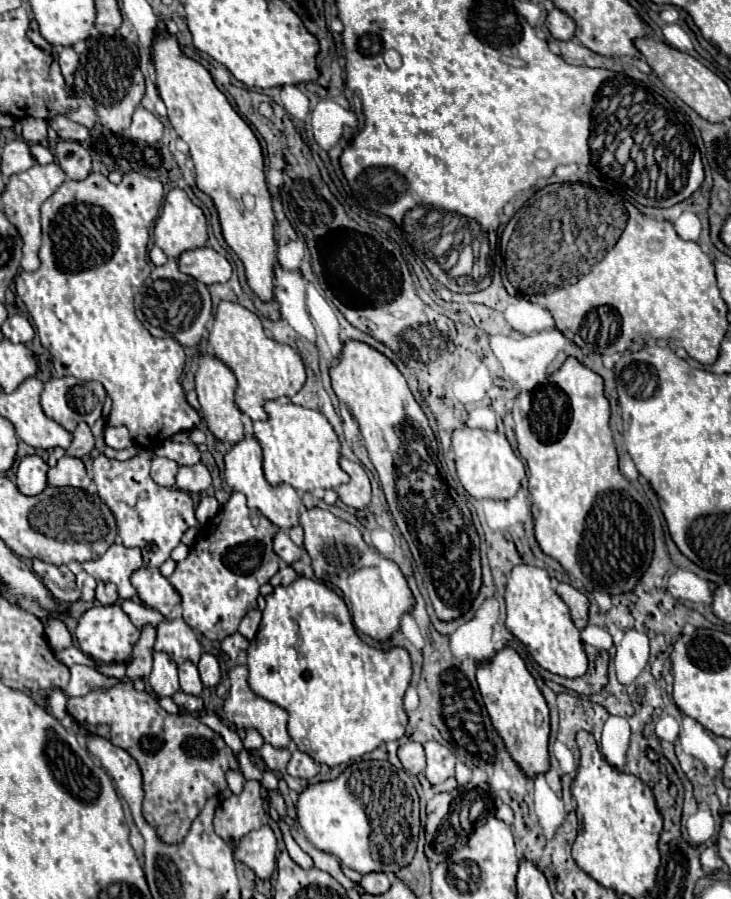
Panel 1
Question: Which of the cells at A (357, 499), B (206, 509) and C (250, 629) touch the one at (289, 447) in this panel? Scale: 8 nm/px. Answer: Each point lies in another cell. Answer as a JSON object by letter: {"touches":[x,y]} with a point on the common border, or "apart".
{"A":{"touches":[345,473]},"B":"apart","C":"apart"}

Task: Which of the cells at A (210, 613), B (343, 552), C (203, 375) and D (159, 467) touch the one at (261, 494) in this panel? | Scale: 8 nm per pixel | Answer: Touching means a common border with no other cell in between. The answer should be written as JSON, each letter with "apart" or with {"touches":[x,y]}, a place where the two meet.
{"A":{"touches":[246,499]},"B":{"touches":[298,515]},"C":{"touches":[238,441]},"D":"apart"}

